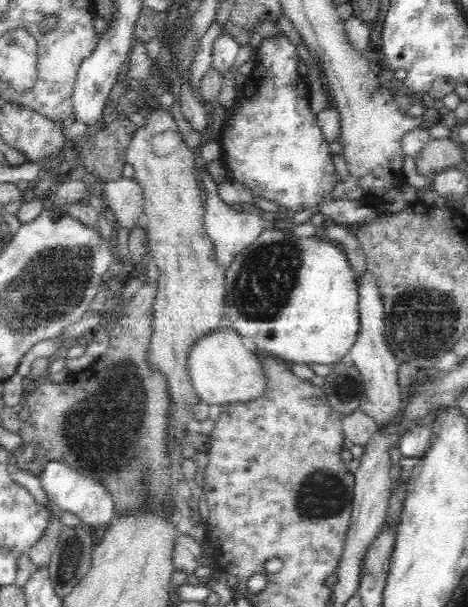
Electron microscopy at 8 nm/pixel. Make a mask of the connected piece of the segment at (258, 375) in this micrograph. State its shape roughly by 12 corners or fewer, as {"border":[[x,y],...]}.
{"border":[[222,325],[192,345],[196,397],[256,401],[268,385],[256,351]]}

